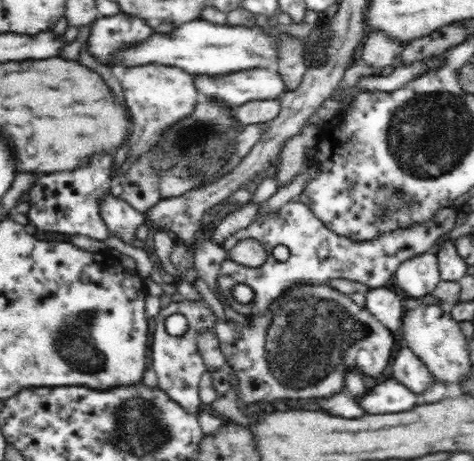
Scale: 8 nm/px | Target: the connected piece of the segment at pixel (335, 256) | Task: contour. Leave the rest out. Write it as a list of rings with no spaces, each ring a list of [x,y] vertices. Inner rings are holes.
[[[290,201],[284,207],[276,209],[274,213],[262,213],[259,210],[250,225],[227,237],[222,246],[224,250],[230,251],[240,240],[256,239],[266,250],[266,261],[260,267],[246,267],[233,259],[226,258],[218,269],[218,281],[212,291],[216,296],[222,295],[223,302],[234,311],[238,311],[242,310],[242,306],[232,296],[232,289],[238,283],[245,283],[248,287],[252,287],[255,293],[253,302],[249,304],[249,310],[245,311],[248,311],[250,316],[261,316],[262,313],[267,312],[267,307],[274,300],[298,285],[320,285],[326,279],[344,278],[359,281],[370,288],[379,288],[394,277],[402,261],[412,259],[421,253],[433,252],[436,239],[452,230],[456,216],[452,209],[444,207],[438,209],[436,215],[428,221],[414,223],[410,228],[388,231],[374,237],[374,240],[355,242],[326,228],[302,201]],[[276,245],[288,247],[290,256],[287,261],[280,262],[272,256]]]

